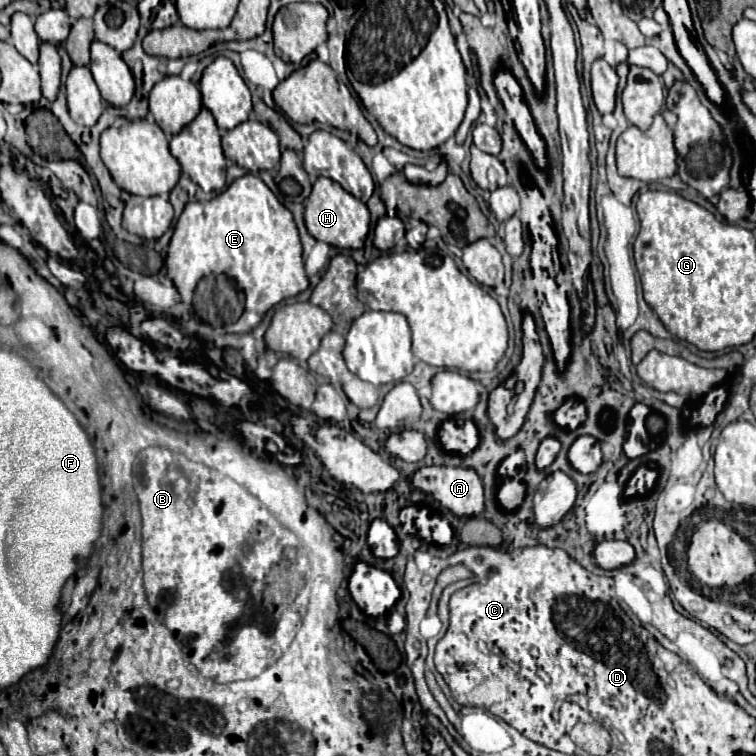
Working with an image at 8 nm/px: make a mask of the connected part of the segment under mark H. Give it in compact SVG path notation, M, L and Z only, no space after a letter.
M319 176L305 204L305 224L315 240L327 242L329 246L337 246L343 250L355 250L363 246L369 234L369 210L361 200L345 192L335 180Z

